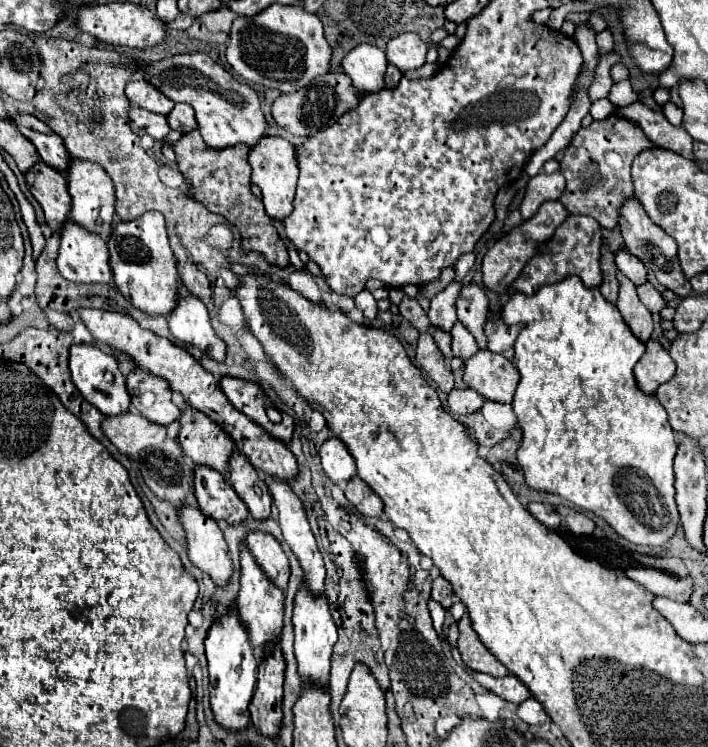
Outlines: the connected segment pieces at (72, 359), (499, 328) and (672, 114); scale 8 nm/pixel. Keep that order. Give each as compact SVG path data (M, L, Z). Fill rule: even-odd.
M81 343L81 345L71 345L71 355L69 355L69 369L71 369L71 379L75 383L75 387L83 393L83 397L95 405L103 415L119 415L125 413L129 409L131 397L127 393L125 387L125 377L121 375L121 371L117 369L117 359L109 353L103 351L99 347L95 347L93 343ZM111 371L115 381L107 383L103 373Z
M489 311L489 319L485 323L487 349L493 353L501 353L513 361L515 357L513 343L515 343L515 337L519 335L519 329L523 329L523 325L503 325L501 315L495 315L493 311Z
M671 102L662 105L662 112L667 120L675 126L681 126L683 120L683 111L681 108Z

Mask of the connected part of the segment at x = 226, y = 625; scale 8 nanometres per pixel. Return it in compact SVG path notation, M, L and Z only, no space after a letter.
M231 607L231 613L225 613L225 617L211 625L205 641L205 653L211 679L211 709L215 713L215 719L227 729L245 729L249 723L249 701L255 689L259 663L255 661L255 653L251 653L247 629L239 625L239 613L235 613L235 607Z

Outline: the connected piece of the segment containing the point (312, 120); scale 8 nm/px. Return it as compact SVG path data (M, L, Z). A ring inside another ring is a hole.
M327 73L321 77L315 77L309 85L301 87L299 91L291 95L279 95L273 103L273 119L279 127L287 129L293 135L313 135L317 131L323 131L331 127L343 113L355 109L359 105L359 91L351 85L351 79L345 73Z

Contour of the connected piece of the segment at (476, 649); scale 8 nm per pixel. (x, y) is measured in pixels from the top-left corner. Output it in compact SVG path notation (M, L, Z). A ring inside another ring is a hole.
M465 613L459 621L459 653L461 653L461 659L463 663L473 669L473 671L479 671L479 673L487 673L487 675L495 675L495 677L503 677L507 675L507 667L491 655L491 651L481 643L481 639L477 637L477 633L473 631L471 627L471 619L469 615Z

